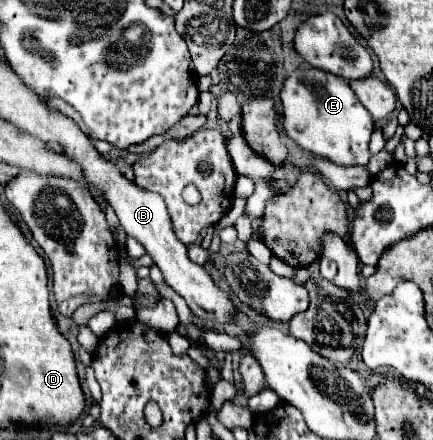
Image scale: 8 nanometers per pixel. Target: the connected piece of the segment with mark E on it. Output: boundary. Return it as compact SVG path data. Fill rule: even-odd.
M297 69L281 89L283 129L305 151L335 165L367 165L369 139L375 123L349 83L317 69Z

